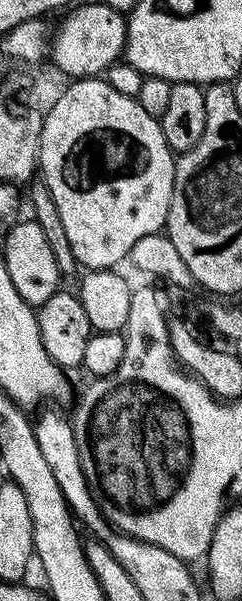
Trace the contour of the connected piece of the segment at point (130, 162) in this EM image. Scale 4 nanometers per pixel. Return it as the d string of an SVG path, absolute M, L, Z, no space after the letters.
M77 78L70 84L44 113L39 176L55 198L78 265L85 270L109 270L128 257L139 238L164 229L173 193L175 154L163 138L160 119L147 114L134 97L119 94L103 78Z

